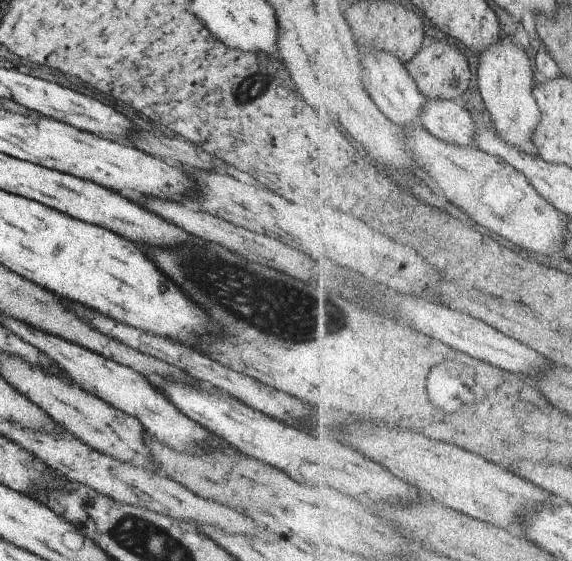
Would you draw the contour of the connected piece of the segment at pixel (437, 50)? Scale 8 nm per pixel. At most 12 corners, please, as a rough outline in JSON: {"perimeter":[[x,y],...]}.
{"perimeter":[[432,41],[406,63],[426,98],[460,100],[466,55]]}

